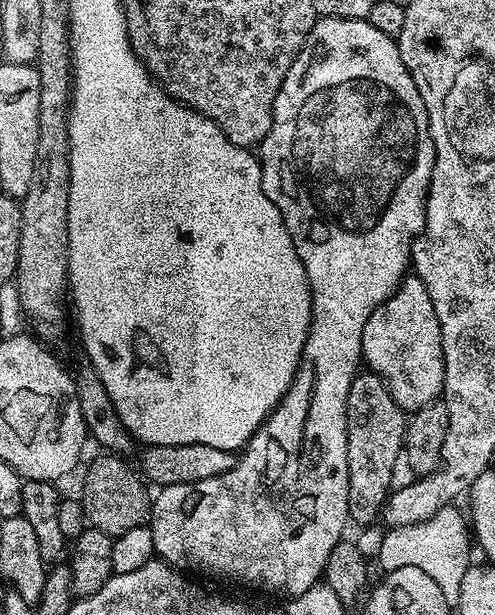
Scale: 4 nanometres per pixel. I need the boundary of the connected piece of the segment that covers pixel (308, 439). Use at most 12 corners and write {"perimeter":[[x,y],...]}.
{"perimeter":[[321,17],[258,147],[312,293],[234,468],[155,557],[296,598],[349,525],[362,328],[436,153],[397,39]]}

